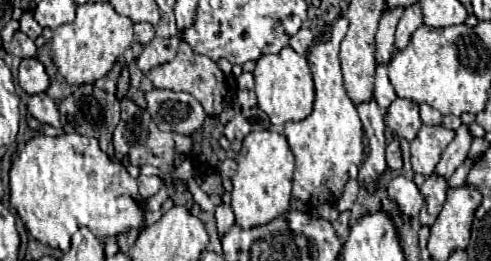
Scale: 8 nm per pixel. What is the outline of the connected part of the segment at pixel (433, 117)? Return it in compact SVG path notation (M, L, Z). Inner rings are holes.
M421 104L419 108L421 108L421 120L423 120L423 124L433 124L433 126L441 124L441 120L443 120L441 112L437 112L435 108L431 108L427 104Z

